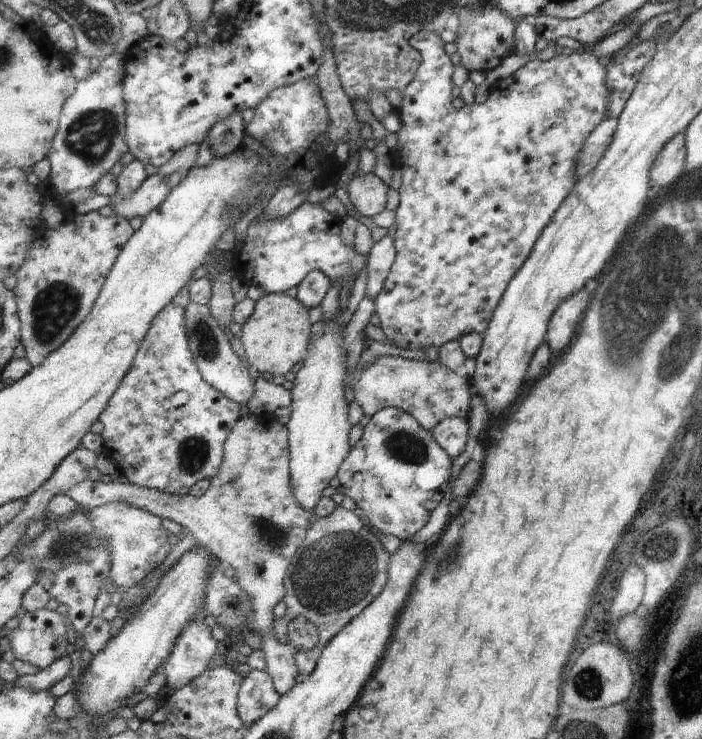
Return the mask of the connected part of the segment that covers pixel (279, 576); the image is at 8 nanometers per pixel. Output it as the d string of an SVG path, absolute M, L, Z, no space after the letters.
M244 415L225 441L221 472L210 480L211 488L203 496L187 494L172 497L169 492L143 488L128 481L105 484L90 479L67 492L67 496L89 511L117 500L145 509L158 517L174 520L189 530L198 545L207 546L225 567L231 566L237 584L251 596L249 600L253 604L253 616L246 622L244 631L261 636L266 671L281 697L297 686L295 678L300 674L300 669L296 664L298 650L276 635L277 619L273 608L284 602L292 560L308 539L313 524L320 519L314 510L305 508L297 500L297 494L293 492L291 463L290 436L286 425L261 424L254 420L254 416Z

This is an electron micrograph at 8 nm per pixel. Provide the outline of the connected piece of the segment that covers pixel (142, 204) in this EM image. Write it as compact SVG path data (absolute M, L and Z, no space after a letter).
M150 173L137 192L133 192L131 196L114 194L110 197L109 204L115 215L123 216L129 220L135 216L141 216L144 219L167 200L170 192L167 176Z

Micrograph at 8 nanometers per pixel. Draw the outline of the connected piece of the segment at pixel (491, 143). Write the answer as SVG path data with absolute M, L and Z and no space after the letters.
M419 32L413 35L413 48L421 52L423 59L421 68L416 79L402 92L402 105L398 110L402 127L398 130L398 143L391 151L393 166L400 169L403 178L402 185L398 189L400 200L396 211L397 229L394 235L397 250L397 260L391 268L391 272L385 282L383 292L375 299L376 314L380 319L383 332L389 338L389 344L405 350L427 350L427 348L441 348L451 341L461 340L465 335L476 332L485 334L489 328L489 322L495 314L496 308L500 306L501 299L504 298L508 284L516 278L517 272L525 266L525 260L531 254L531 249L541 230L552 222L553 215L557 208L572 192L576 184L575 164L579 150L583 142L588 139L589 133L605 119L605 70L604 65L586 49L582 53L566 51L559 56L553 56L547 61L534 59L527 61L523 67L507 77L500 86L494 88L484 103L463 106L457 110L453 106L453 70L455 66L451 58L445 52L445 43L440 38L440 34L435 32Z

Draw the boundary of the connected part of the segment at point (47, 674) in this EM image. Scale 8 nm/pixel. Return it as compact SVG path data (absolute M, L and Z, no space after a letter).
M67 654L59 658L55 664L47 666L43 670L38 670L33 674L18 676L13 684L18 688L27 690L29 694L37 694L37 692L49 692L54 684L59 680L63 680L67 674L72 674L74 670L71 668L71 658Z

